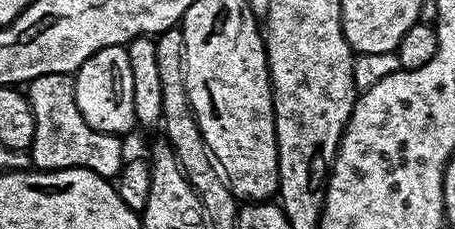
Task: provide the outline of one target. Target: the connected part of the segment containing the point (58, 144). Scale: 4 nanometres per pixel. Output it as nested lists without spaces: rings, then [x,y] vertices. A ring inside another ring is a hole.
[[[72,75],[37,76],[32,82],[26,83],[25,93],[33,108],[35,121],[33,144],[29,151],[34,169],[85,168],[108,180],[114,179],[123,171],[124,139],[118,134],[102,134],[85,124],[85,116],[81,116],[81,108],[77,108],[75,79]]]

